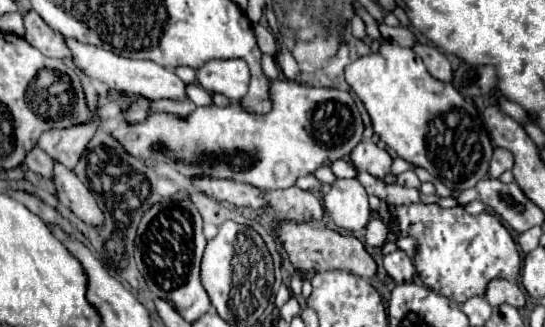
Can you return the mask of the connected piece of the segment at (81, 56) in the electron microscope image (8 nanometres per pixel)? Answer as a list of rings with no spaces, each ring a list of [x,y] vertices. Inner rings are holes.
[[[67,40],[67,46],[71,46],[71,50],[73,50],[75,64],[87,76],[103,82],[107,88],[125,90],[125,92],[133,92],[133,94],[143,94],[151,100],[161,100],[161,98],[185,100],[187,98],[187,84],[173,70],[167,70],[167,68],[163,68],[163,66],[151,62],[151,60],[123,58],[123,56],[117,56],[109,50],[103,50],[103,48],[97,48],[97,46],[87,46],[87,44],[81,44],[77,40]]]

